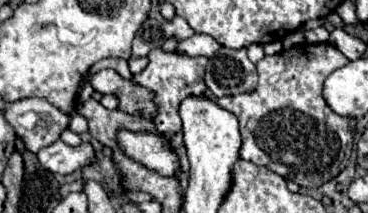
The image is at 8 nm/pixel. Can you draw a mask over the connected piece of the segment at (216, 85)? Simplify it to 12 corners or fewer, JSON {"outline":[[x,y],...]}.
{"outline":[[223,46],[205,66],[217,98],[255,90],[247,50]]}

